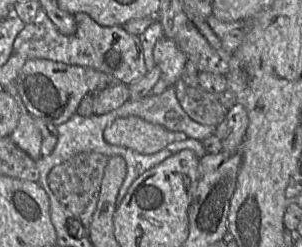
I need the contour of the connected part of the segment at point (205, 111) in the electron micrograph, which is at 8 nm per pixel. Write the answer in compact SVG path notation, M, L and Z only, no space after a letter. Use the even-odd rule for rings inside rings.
M188 59L180 78L173 85L176 97L192 120L217 127L236 103L235 96L228 89L219 93L203 90L198 82L198 72L194 63Z

